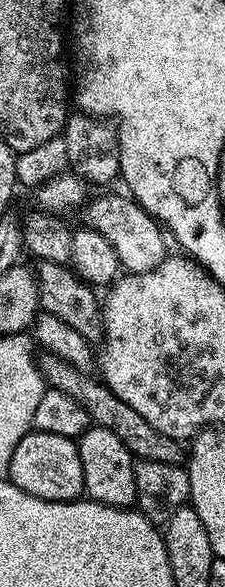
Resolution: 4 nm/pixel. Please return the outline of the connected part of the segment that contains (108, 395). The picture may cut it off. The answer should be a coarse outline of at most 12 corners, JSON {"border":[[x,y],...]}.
{"border":[[46,352],[50,389],[73,396],[136,459],[184,461],[165,436],[88,371]]}

